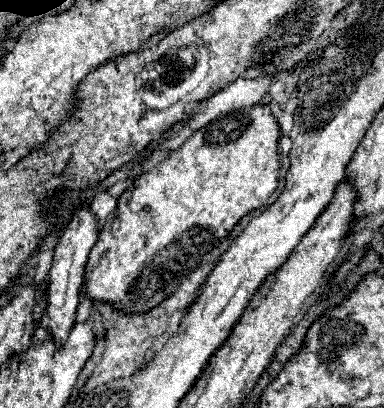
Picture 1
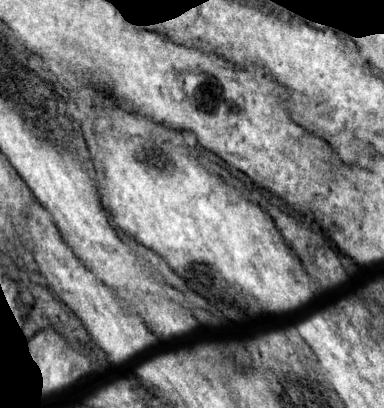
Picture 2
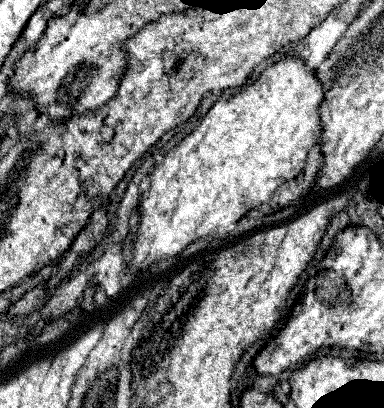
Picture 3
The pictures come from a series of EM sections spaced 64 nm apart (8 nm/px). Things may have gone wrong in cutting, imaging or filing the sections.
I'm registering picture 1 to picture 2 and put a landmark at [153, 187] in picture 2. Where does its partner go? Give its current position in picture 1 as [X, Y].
[236, 152]

